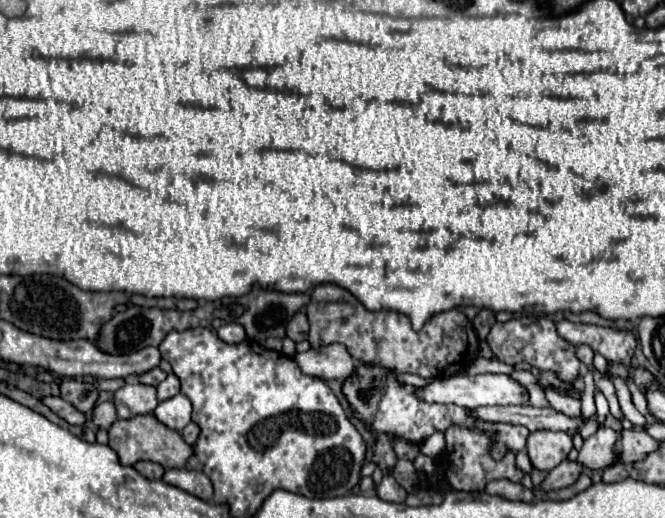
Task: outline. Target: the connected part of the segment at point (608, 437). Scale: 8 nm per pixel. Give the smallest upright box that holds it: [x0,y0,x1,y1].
[578,426,620,470]

